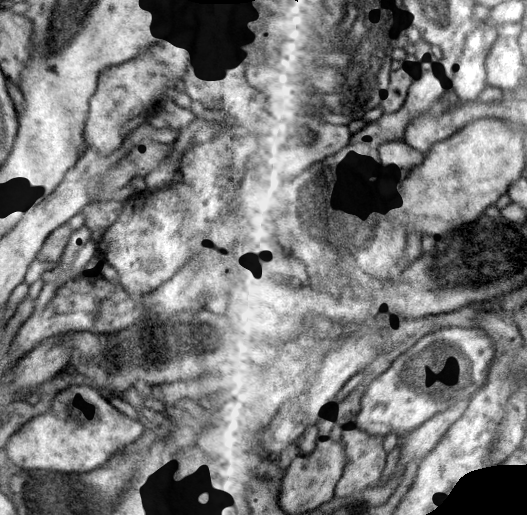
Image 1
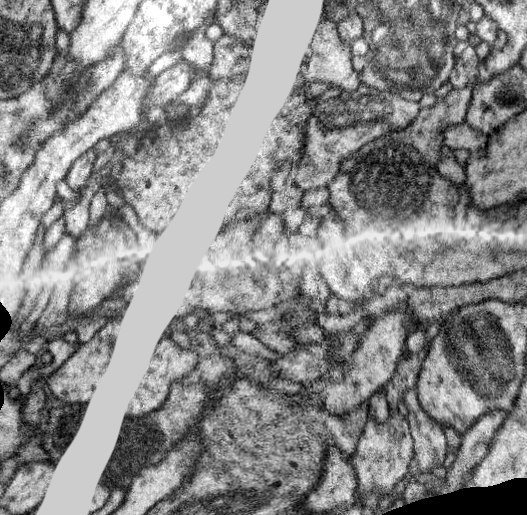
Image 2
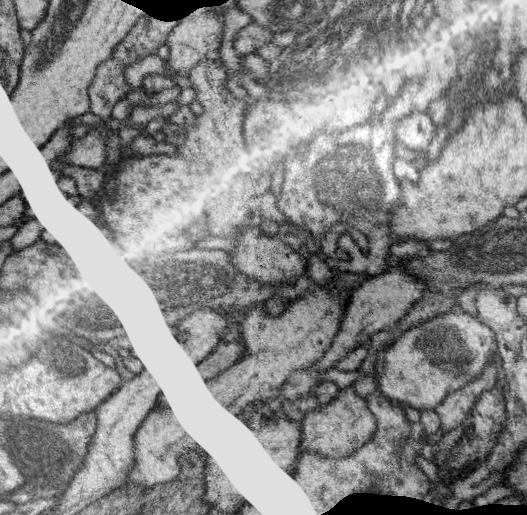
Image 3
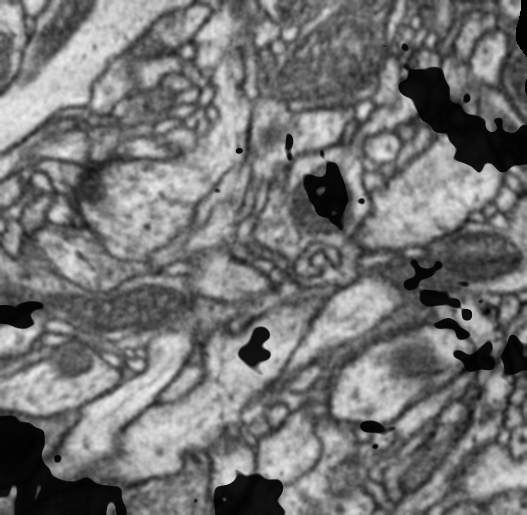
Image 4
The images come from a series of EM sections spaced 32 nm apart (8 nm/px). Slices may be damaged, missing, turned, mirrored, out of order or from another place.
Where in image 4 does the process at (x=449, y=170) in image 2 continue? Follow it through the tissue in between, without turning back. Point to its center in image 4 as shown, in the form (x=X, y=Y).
(x=371, y=179)

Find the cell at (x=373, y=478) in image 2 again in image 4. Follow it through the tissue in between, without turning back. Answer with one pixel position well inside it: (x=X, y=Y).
(x=295, y=449)

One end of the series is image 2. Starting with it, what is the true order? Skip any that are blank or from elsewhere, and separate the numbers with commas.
2, 1, 3, 4

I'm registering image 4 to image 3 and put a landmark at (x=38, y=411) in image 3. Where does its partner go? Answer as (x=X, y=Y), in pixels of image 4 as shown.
(x=23, y=405)

